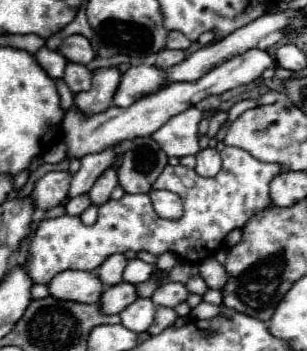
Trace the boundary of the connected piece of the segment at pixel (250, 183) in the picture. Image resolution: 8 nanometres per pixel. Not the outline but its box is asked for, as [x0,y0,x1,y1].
[23,147,281,285]

